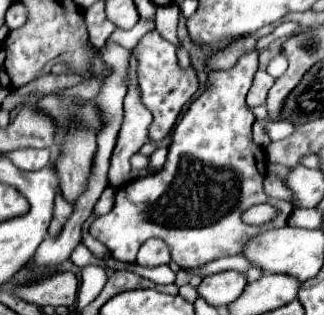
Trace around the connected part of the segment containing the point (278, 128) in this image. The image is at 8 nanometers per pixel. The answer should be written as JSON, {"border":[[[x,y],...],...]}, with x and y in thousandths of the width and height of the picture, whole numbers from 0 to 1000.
{"border":[[[852,384],[852,390],[840,390],[840,397],[821,403],[821,422],[833,429],[833,441],[883,441],[907,416],[914,416],[914,403],[895,397],[895,390],[883,390],[883,384]]]}

